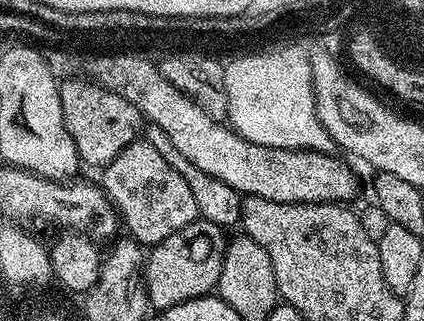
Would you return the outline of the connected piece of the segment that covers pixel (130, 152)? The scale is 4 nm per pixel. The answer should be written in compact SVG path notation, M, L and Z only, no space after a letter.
M137 140L128 146L102 170L101 176L101 187L116 208L121 223L126 224L131 239L142 246L164 241L199 217L194 194L182 174L147 140Z

